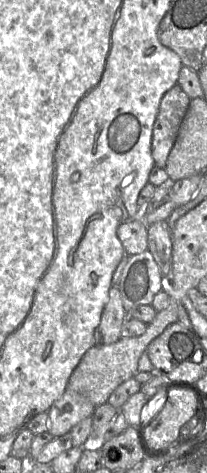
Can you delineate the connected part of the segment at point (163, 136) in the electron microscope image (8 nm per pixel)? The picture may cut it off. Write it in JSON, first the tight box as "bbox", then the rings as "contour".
{"bbox":[151,84,190,168],"contour":[[[178,84],[169,89],[161,99],[151,141],[152,157],[155,166],[159,168],[166,166],[190,100]]]}

